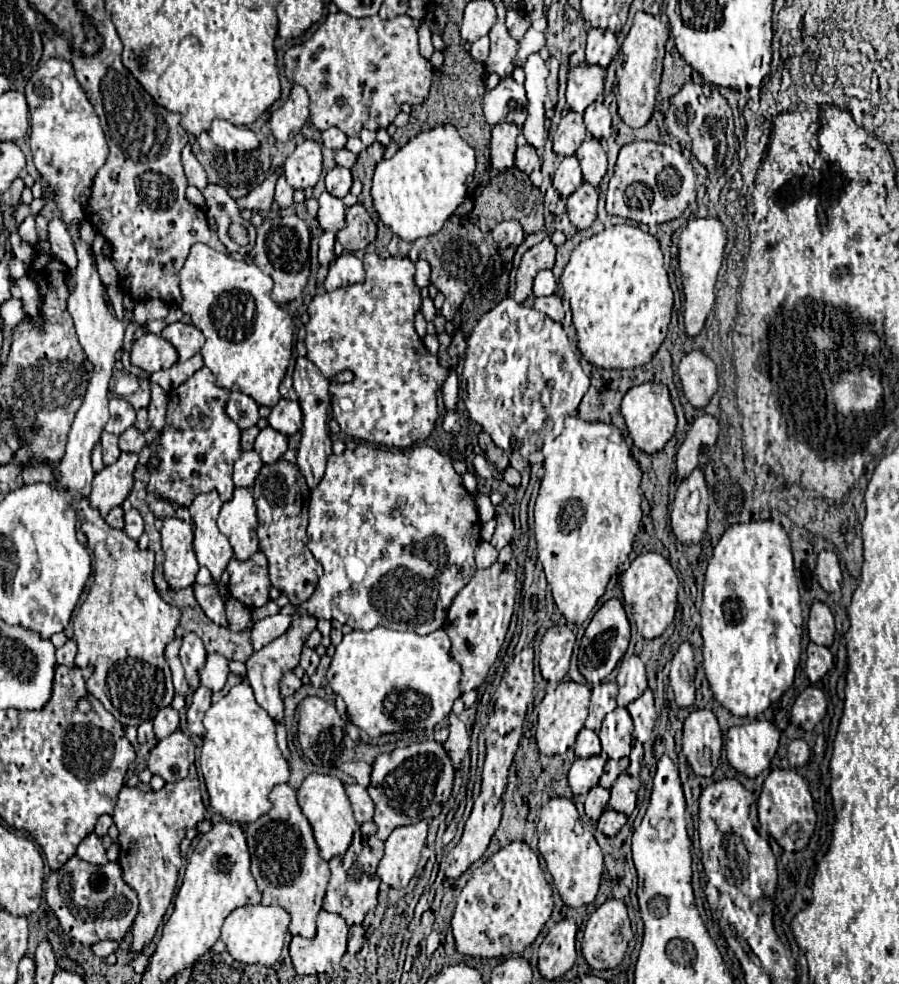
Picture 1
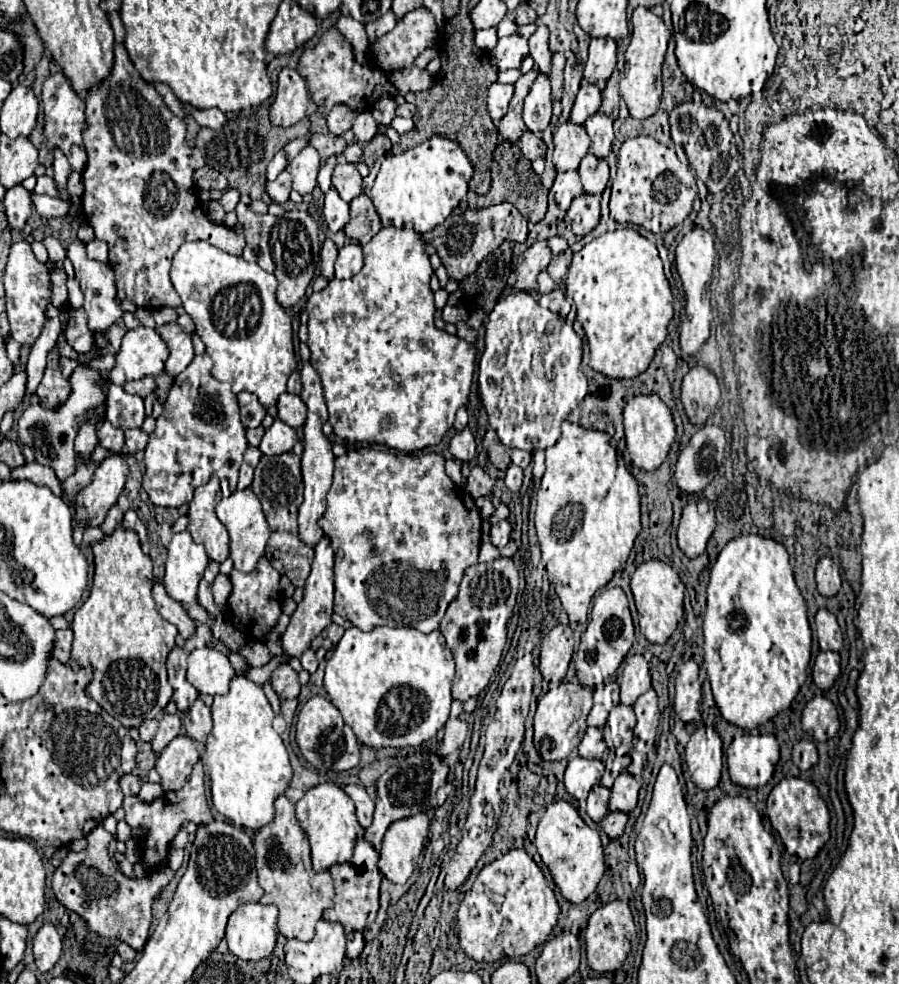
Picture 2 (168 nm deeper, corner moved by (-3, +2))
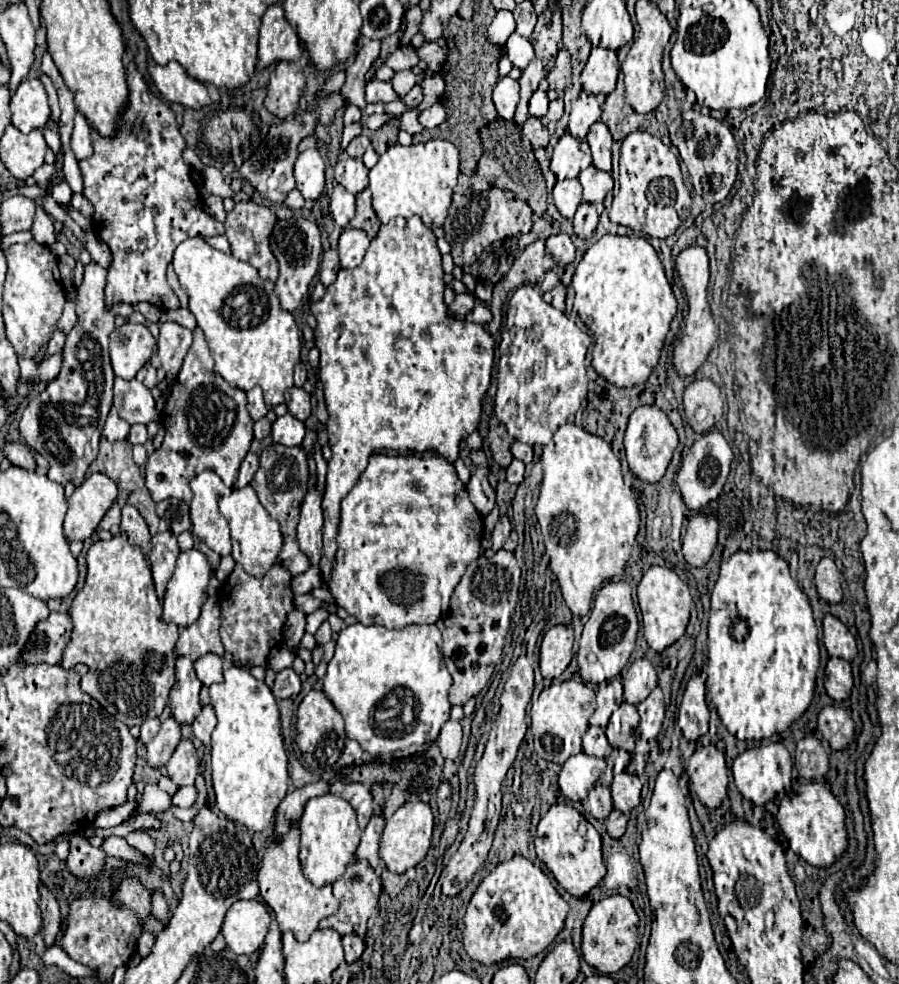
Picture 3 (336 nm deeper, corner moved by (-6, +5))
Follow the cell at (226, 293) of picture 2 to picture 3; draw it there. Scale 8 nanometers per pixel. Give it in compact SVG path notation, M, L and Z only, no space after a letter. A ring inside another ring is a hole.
M189 238L181 242L173 254L173 266L179 276L183 292L189 296L189 310L193 312L197 326L203 330L207 346L215 358L215 370L233 388L249 392L253 386L261 386L265 392L265 404L269 408L283 404L283 394L293 386L293 370L299 362L301 340L295 318L279 306L279 298L273 292L273 282L263 280L249 262L241 262L231 254L223 254L211 248L203 238Z

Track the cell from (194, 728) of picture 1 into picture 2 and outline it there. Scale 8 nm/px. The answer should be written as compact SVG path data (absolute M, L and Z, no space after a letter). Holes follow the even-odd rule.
M198 697L194 701L194 705L188 709L188 719L190 723L184 723L186 731L188 731L188 737L204 743L210 729L212 729L212 719L210 719L210 707L206 707L206 703Z

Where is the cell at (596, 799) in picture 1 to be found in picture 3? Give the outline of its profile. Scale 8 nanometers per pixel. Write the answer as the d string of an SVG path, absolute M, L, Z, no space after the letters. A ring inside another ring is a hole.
M595 784L589 790L589 814L597 820L605 820L611 810L613 810L613 800L611 800L609 788Z

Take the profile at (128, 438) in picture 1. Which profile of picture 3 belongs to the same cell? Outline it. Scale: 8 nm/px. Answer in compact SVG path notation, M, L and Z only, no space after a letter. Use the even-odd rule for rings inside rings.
M133 424L127 440L131 444L145 444L147 442L147 428L145 428L145 424Z

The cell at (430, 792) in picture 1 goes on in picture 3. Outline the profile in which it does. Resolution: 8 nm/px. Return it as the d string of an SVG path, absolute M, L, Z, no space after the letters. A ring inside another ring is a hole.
M383 814L379 816L373 816L363 832L363 838L361 838L361 844L355 852L355 862L361 862L365 860L371 868L377 868L381 864L381 858L379 858L379 838L381 838L381 832L383 832L383 826L385 826L385 818Z

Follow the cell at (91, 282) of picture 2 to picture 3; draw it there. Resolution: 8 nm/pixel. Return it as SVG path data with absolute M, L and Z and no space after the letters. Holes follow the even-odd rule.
M95 262L85 266L83 284L77 290L77 324L67 334L61 372L35 400L27 404L19 424L21 436L25 438L27 446L47 458L49 478L59 484L73 482L75 486L79 486L85 480L91 462L97 458L101 430L113 404L115 374L109 362L109 332L115 328L113 320L117 314L129 318L134 312L132 306L125 304L113 306L111 312L105 310L105 274L107 270Z

